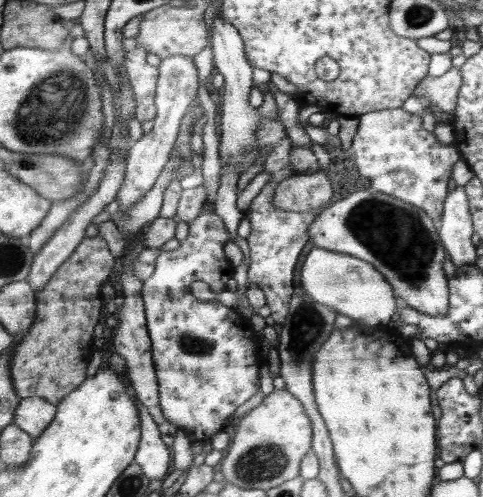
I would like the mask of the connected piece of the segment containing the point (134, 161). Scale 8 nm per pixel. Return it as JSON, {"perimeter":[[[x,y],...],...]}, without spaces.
{"perimeter":[[[174,55],[161,59],[158,70],[159,79],[155,91],[155,108],[158,113],[154,118],[154,129],[149,134],[143,135],[137,142],[132,143],[128,149],[128,156],[125,158],[125,178],[116,198],[120,204],[118,213],[129,210],[156,183],[160,171],[170,159],[170,153],[178,140],[182,118],[186,116],[191,102],[197,98],[200,88],[197,67],[192,57]]]}

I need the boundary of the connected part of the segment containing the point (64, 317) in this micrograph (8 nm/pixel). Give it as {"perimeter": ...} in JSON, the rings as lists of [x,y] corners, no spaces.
{"perimeter":[[[85,237],[40,290],[37,295],[38,316],[24,334],[10,362],[10,377],[20,400],[38,397],[58,406],[64,397],[86,381],[86,366],[93,350],[92,328],[102,317],[101,308],[105,303],[101,288],[113,273],[116,259],[104,238]]]}

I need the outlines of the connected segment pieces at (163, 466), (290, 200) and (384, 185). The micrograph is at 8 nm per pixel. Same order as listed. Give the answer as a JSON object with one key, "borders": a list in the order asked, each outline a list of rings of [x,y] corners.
{"borders":[[[[144,410],[144,446],[140,446],[140,454],[135,454],[135,462],[140,466],[144,476],[156,480],[168,472],[167,443],[162,442],[157,424]]],[[[323,170],[312,174],[296,174],[282,180],[273,198],[273,207],[288,212],[324,210],[332,198],[332,186]]],[[[401,108],[378,110],[358,116],[358,130],[354,141],[350,144],[352,159],[349,163],[353,170],[359,172],[362,178],[370,180],[370,187],[395,198],[400,198],[409,204],[414,204],[435,220],[436,228],[440,226],[444,202],[448,197],[448,191],[456,186],[452,177],[453,166],[460,162],[460,154],[455,143],[442,144],[433,133],[424,130],[422,125],[422,114],[413,114]]]]}

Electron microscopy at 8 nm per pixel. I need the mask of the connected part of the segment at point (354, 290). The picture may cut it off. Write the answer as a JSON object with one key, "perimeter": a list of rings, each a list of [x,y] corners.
{"perimeter":[[[312,246],[301,263],[299,289],[306,290],[314,302],[350,317],[355,323],[360,320],[362,325],[387,325],[390,316],[398,312],[392,287],[391,283],[384,280],[380,270],[372,263],[356,258],[356,255]]]}

